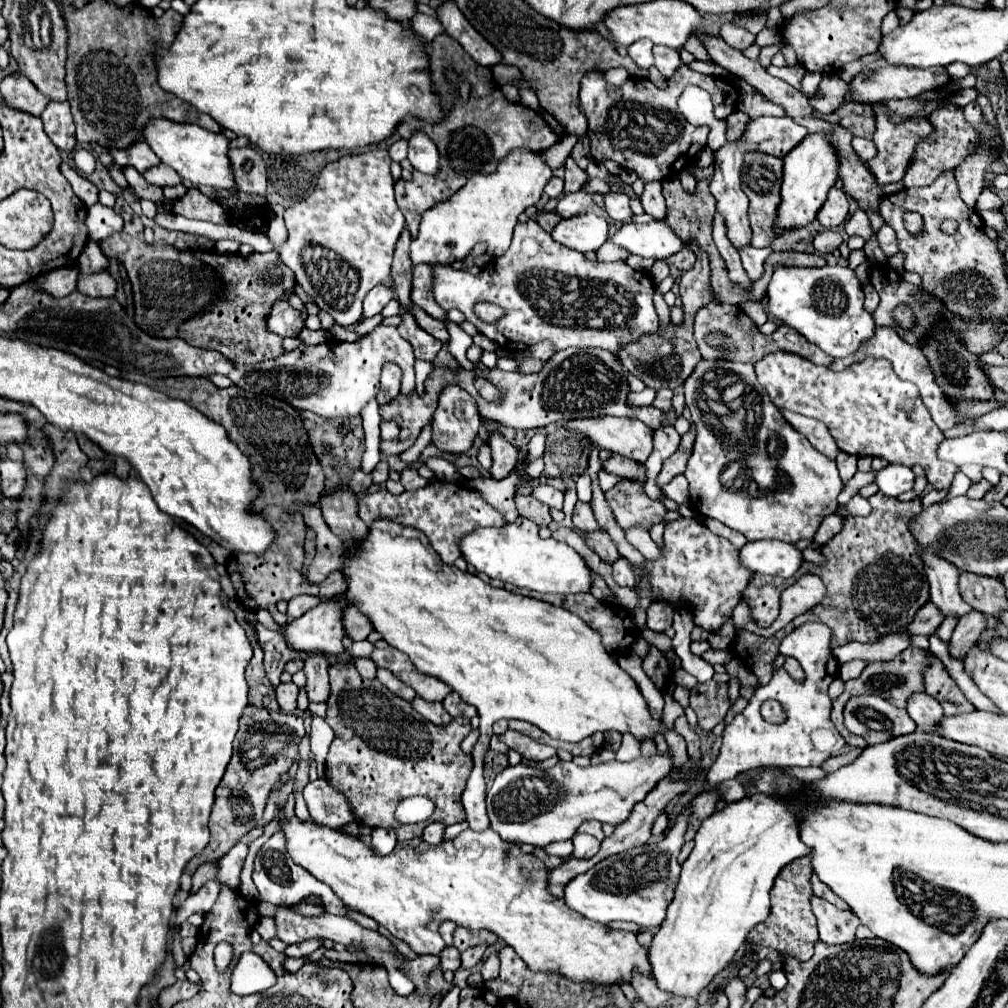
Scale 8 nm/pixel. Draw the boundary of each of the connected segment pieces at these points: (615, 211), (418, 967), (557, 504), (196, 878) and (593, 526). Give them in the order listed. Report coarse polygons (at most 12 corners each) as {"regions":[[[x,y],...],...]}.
{"regions":[[[621,191],[603,195],[613,223],[633,217],[629,197]],[[419,955],[405,963],[405,971],[419,991],[439,965],[435,955]],[[547,483],[533,489],[539,501],[561,509],[563,493]],[[217,863],[201,865],[193,873],[193,889],[195,893],[205,881],[217,875]],[[577,501],[573,527],[581,531],[597,531],[589,503]]]}

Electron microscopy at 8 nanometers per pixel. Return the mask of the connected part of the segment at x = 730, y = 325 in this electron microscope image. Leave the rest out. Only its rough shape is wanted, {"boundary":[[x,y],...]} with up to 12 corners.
{"boundary":[[737,305],[695,317],[705,359],[755,365],[783,349],[827,367],[833,357],[791,327],[769,337]]}

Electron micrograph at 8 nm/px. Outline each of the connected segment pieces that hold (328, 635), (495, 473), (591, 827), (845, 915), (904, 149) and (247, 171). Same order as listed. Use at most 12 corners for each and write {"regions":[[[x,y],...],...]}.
{"regions":[[[333,597],[285,627],[269,611],[257,621],[283,633],[291,647],[341,653],[341,597]],[[497,433],[489,437],[491,477],[505,479],[517,463],[517,451]],[[599,821],[583,823],[581,833],[593,835],[597,841],[603,841]],[[813,897],[821,941],[841,945],[855,939],[859,919]],[[873,105],[877,155],[869,171],[877,183],[901,181],[919,139],[925,119],[895,125],[887,107]],[[229,149],[239,191],[265,195],[257,149]]]}

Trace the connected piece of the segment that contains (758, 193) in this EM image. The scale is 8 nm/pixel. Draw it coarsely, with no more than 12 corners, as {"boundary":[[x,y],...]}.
{"boundary":[[745,155],[753,247],[769,247],[781,201],[783,159]]}

